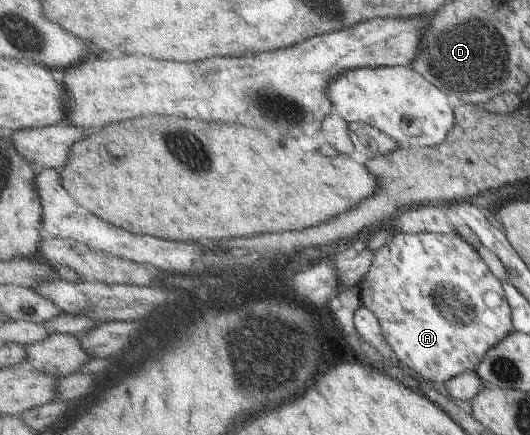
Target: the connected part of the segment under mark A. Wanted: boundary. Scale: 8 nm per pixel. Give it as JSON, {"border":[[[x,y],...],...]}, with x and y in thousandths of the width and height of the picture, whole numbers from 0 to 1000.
{"border":[[[745,531],[732,556],[709,575],[702,616],[681,648],[675,680],[717,733],[721,784],[743,800],[762,841],[813,878],[842,883],[860,862],[898,853],[917,811],[970,761],[953,657],[917,611],[898,568],[860,533],[775,540]]]}

